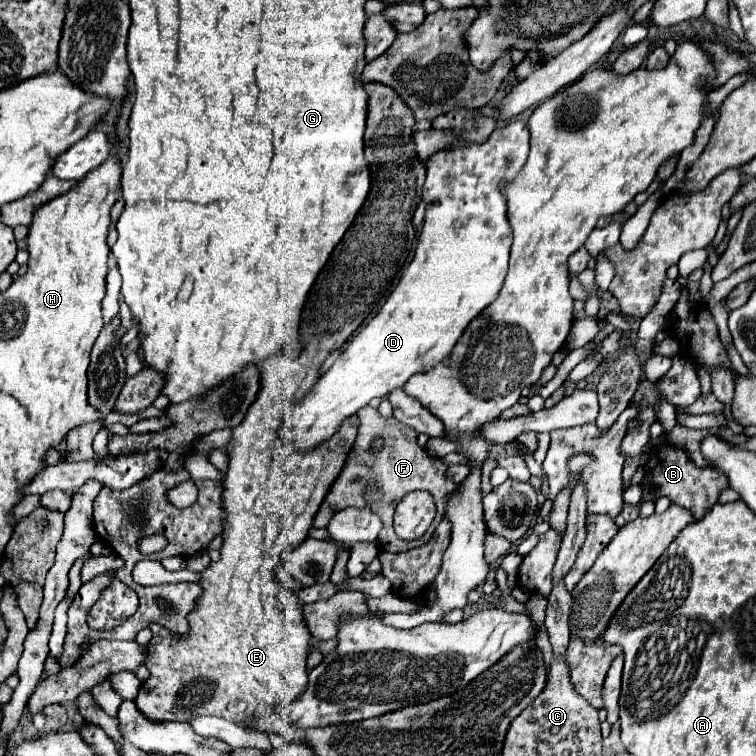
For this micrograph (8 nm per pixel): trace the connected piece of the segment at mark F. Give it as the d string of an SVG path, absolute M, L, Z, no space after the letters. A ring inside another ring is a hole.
M364 407L360 409L360 413L356 413L358 419L360 419L360 429L358 429L358 437L356 437L356 445L350 449L348 453L348 461L344 463L344 469L340 471L340 475L336 477L330 493L326 495L320 511L316 513L314 517L314 527L326 527L330 523L330 517L350 505L354 507L366 507L366 501L362 497L362 483L358 483L360 479L370 479L374 483L378 483L382 489L384 489L384 501L380 503L374 503L370 505L370 509L382 517L384 521L384 535L380 537L380 543L382 543L382 549L384 551L390 551L390 553L400 553L400 551L408 551L412 547L420 547L422 543L426 543L432 533L434 533L434 527L442 521L442 513L444 513L444 499L450 491L454 491L454 483L446 481L444 473L446 473L446 465L442 465L440 459L432 459L418 443L416 443L416 431L410 429L408 425L396 421L396 419L384 419L376 409L372 407ZM374 435L384 435L384 451L380 451L376 457L370 457L368 455L368 447L370 447L370 441ZM412 491L428 491L432 493L434 497L434 503L436 503L436 519L432 523L432 529L426 531L418 541L402 541L396 537L394 533L394 527L392 527L392 517L394 517L394 507L396 503L406 495L406 493L412 493Z

